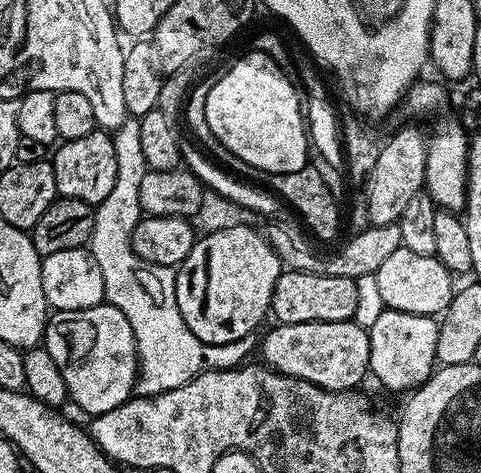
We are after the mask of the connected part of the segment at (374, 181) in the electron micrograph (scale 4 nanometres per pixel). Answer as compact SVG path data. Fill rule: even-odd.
M402 128L387 144L383 143L378 150L376 166L372 166L372 174L368 174L364 181L366 187L366 216L370 224L396 224L400 214L404 214L408 202L414 195L423 191L426 182L426 141L414 128Z

